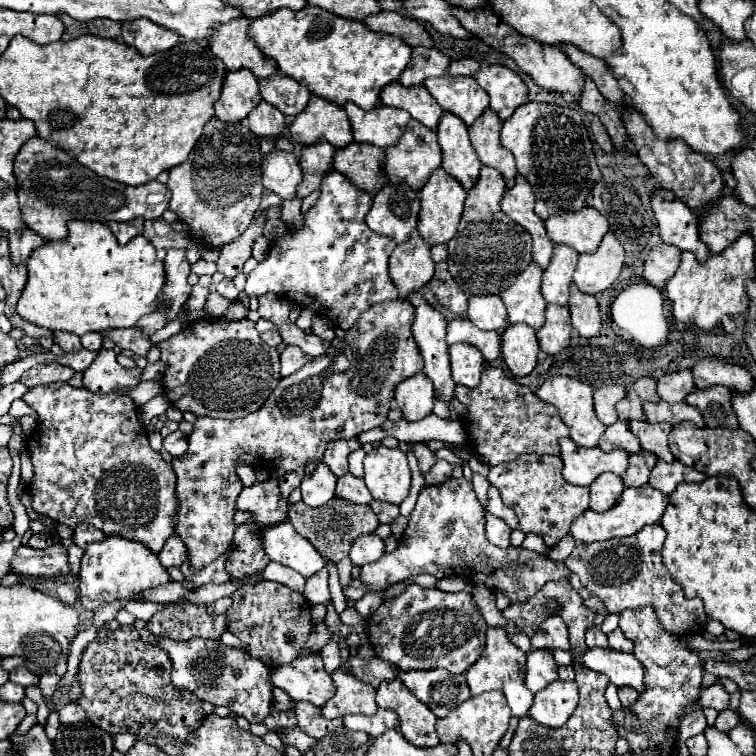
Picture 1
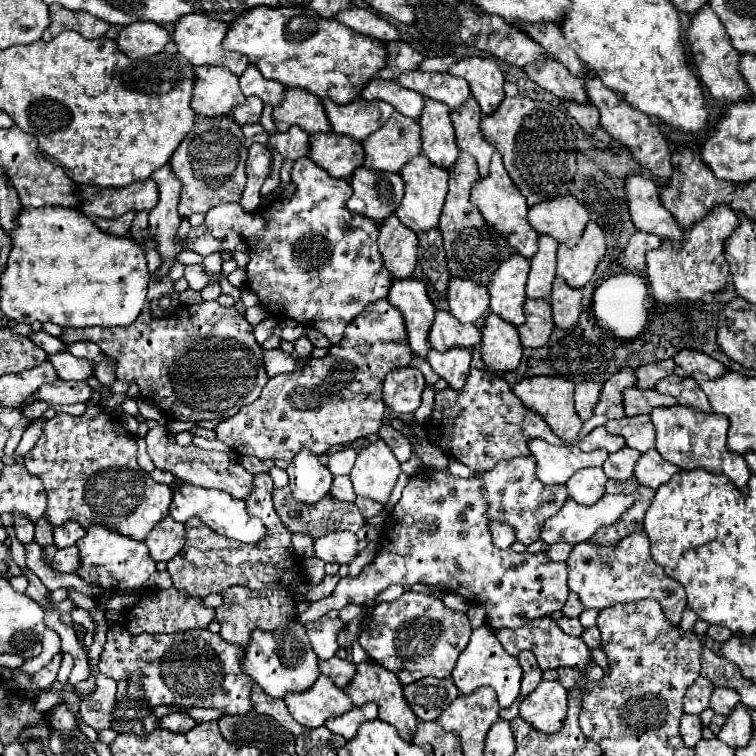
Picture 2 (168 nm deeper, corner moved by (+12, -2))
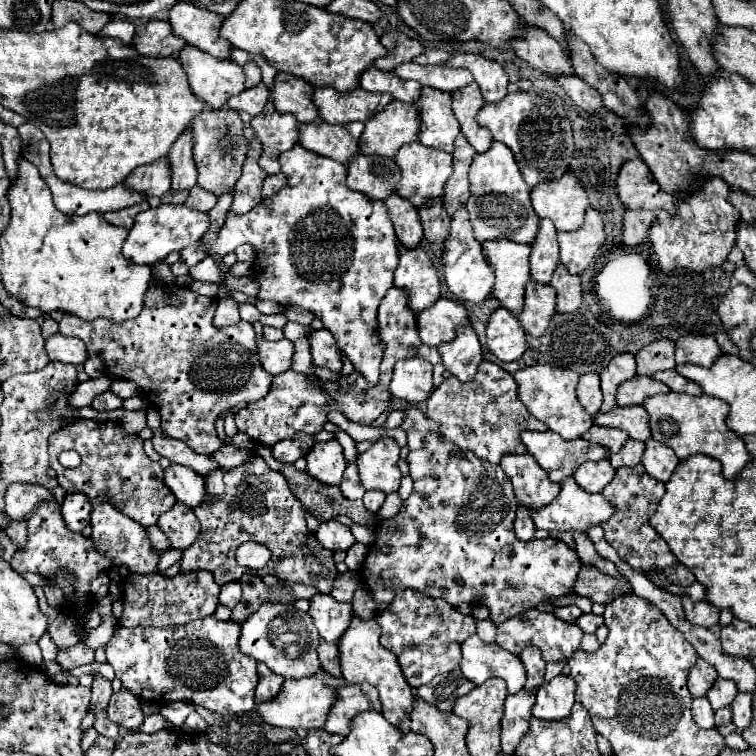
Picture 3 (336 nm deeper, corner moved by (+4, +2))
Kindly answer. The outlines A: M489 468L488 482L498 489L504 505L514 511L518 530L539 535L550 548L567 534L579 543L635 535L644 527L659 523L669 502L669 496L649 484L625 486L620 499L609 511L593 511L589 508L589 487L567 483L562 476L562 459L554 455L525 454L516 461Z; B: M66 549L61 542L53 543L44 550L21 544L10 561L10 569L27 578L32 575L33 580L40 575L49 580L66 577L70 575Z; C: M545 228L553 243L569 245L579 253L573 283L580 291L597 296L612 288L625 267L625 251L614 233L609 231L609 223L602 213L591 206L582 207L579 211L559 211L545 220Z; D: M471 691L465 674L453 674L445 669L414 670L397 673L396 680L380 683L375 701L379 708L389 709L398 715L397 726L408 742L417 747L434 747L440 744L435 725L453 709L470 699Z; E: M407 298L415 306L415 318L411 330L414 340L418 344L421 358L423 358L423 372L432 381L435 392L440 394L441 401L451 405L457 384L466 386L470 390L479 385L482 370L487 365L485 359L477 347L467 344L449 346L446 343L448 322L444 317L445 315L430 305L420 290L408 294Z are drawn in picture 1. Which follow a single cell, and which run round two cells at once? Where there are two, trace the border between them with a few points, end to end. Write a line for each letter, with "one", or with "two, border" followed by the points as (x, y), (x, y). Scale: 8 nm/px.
A: two, border (588, 508), (570, 524), (569, 533)
B: one
C: two, border (608, 230), (593, 251), (579, 254)
D: two, border (397, 678), (417, 698), (437, 718)
E: two, border (449, 346), (447, 352), (450, 373), (451, 378), (456, 384)

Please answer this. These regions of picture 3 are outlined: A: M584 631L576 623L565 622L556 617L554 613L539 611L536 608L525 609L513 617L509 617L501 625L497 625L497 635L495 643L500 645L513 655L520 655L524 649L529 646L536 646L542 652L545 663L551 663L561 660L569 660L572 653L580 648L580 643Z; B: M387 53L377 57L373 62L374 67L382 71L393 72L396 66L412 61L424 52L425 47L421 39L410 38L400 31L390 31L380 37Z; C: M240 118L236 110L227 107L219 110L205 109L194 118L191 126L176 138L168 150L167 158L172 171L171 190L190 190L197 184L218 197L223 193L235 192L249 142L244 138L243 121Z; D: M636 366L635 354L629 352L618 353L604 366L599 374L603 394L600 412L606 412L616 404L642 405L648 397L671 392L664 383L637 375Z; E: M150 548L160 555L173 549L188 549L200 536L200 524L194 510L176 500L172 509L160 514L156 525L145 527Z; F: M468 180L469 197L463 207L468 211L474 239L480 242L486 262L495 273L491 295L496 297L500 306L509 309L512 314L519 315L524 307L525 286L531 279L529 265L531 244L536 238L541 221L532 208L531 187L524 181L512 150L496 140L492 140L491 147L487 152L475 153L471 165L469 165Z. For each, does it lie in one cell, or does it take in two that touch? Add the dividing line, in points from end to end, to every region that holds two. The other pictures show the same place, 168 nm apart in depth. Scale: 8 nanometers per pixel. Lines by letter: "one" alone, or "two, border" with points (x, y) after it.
A: one
B: one
C: two, border (191, 125), (192, 137), (194, 139), (192, 153), (196, 167), (197, 183)
D: two, border (636, 375), (627, 378), (616, 389), (615, 401), (617, 403)
E: two, border (156, 524), (166, 534), (173, 547)
F: two, border (480, 243), (487, 239), (503, 237), (515, 242), (530, 244)

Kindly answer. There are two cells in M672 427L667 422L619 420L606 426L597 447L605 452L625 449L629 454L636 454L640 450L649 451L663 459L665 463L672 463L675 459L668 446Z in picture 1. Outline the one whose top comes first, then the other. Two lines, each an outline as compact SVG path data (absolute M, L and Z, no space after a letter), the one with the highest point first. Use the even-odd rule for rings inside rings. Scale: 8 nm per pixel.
M616 421L607 425L599 439L598 446L602 451L610 452L613 449L625 449L629 454L636 454L642 450L640 439L633 435L626 421Z
M632 420L627 423L633 435L640 439L643 451L652 452L665 463L675 461L668 446L669 434L673 427L670 423L651 423L648 420Z

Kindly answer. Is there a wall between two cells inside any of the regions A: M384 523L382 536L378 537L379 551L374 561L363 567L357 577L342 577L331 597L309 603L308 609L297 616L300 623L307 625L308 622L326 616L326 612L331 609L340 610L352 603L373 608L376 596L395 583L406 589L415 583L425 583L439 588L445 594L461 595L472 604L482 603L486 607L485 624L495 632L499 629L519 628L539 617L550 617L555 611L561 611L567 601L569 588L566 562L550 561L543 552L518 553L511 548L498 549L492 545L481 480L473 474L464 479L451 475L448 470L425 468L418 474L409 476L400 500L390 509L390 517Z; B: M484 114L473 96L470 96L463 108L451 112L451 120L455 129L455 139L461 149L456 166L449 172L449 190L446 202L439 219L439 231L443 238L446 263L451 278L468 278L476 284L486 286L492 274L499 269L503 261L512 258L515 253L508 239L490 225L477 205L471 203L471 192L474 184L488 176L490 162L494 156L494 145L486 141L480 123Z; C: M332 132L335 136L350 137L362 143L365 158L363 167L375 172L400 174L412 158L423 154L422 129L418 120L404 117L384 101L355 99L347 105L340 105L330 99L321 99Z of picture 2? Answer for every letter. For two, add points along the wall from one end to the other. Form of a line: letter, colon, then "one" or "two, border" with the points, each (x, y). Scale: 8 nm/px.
A: one
B: two, border (461, 151), (464, 150), (473, 158), (481, 177)
C: two, border (394, 111), (392, 116), (380, 128), (361, 142)

